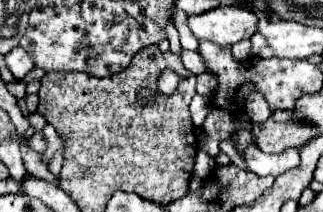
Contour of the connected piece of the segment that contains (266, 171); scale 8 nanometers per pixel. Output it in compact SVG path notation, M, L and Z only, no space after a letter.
M252 146L246 150L244 156L248 170L258 176L280 176L300 164L300 152L298 148L288 148L280 154L266 154L260 148Z

